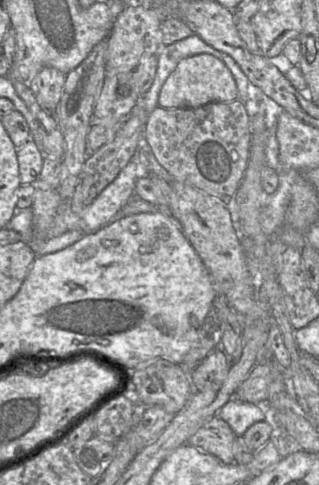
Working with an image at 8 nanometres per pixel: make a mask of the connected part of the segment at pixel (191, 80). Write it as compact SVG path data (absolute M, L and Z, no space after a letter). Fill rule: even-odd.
M198 54L179 61L162 85L158 104L162 108L197 108L213 102L231 102L239 98L231 71L218 58Z

